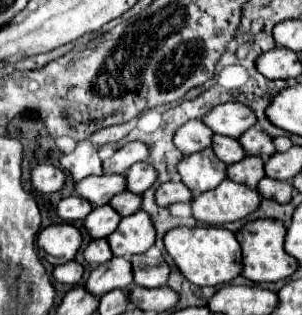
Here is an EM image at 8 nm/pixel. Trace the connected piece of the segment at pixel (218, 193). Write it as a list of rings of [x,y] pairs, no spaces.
[[[225,179],[217,189],[205,191],[199,197],[195,197],[191,201],[191,205],[193,205],[193,217],[195,219],[199,219],[207,225],[225,225],[225,223],[249,217],[253,211],[259,209],[261,201],[263,201],[263,197],[257,193],[257,189],[249,189],[247,185],[237,185],[235,181]]]

